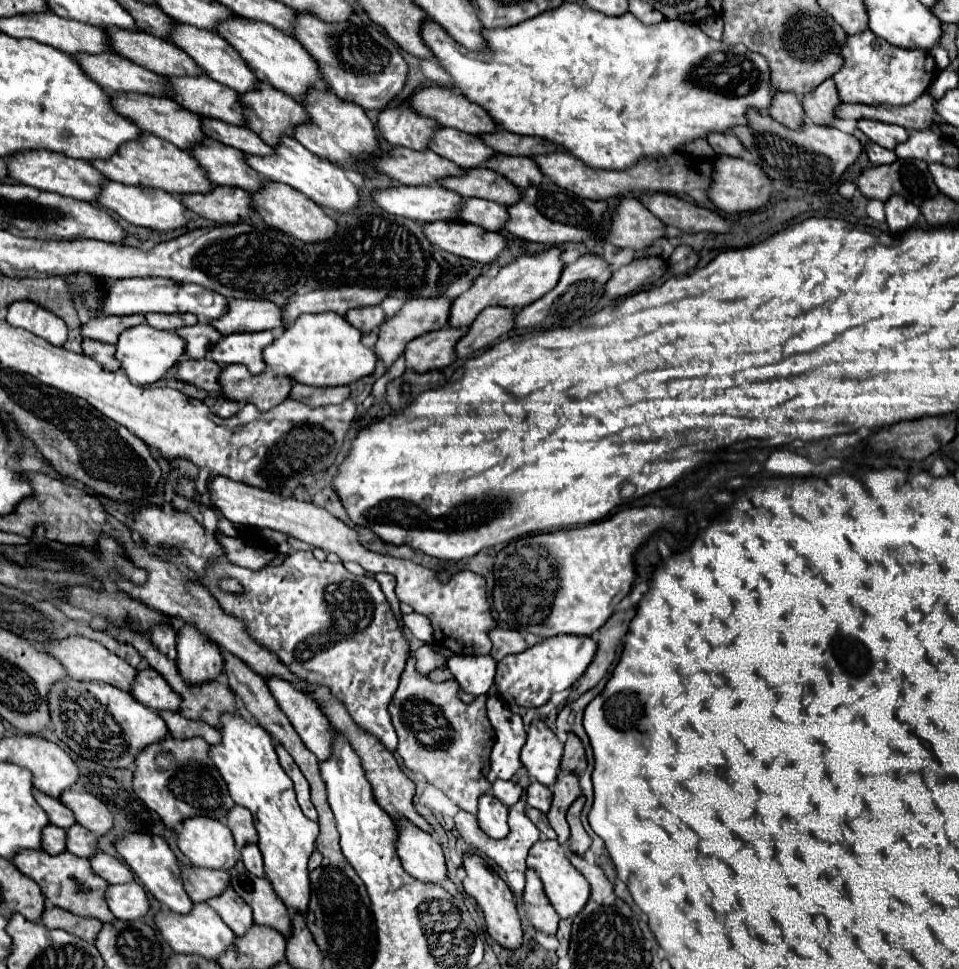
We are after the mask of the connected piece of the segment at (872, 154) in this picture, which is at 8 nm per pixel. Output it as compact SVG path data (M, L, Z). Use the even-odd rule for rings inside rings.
M872 143L866 147L866 153L868 153L868 159L872 161L872 165L890 165L896 161L896 153L890 151L890 149L882 149L880 145Z

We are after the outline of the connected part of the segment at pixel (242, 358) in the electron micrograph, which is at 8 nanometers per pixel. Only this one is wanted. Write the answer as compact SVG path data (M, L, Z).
M260 331L260 333L238 333L238 335L226 335L222 337L212 349L210 357L220 365L228 363L242 363L248 367L250 373L262 373L262 349L274 341L272 331Z

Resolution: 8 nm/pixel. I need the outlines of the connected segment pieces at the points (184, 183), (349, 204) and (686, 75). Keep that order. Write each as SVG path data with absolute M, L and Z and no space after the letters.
M146 135L142 143L126 143L118 155L112 155L106 163L92 163L98 171L102 171L108 179L124 183L124 185L138 185L138 187L152 187L162 189L172 195L186 195L186 193L210 193L214 185L210 183L202 165L194 159L192 153L174 147L172 143L158 139L156 135Z
M294 137L282 139L280 147L276 147L274 155L270 155L270 157L248 155L248 163L254 171L260 173L262 179L290 185L290 187L298 189L300 193L304 193L306 197L310 197L320 207L328 207L338 213L350 213L360 207L360 201L362 201L360 191L346 177L346 171L342 171L340 167L330 167L330 163L326 163L326 159L318 159L316 155L310 155L310 151L302 143L298 143Z
M562 3L558 9L542 13L534 19L528 19L524 23L518 23L514 27L506 27L506 29L484 29L484 37L488 41L490 51L468 51L466 47L458 45L454 39L450 39L450 35L432 19L428 19L422 27L422 39L426 41L426 45L432 49L436 61L440 67L444 67L450 75L452 75L452 85L460 89L460 93L482 105L490 117L498 123L498 127L518 133L518 135L536 135L542 139L550 139L562 147L566 147L568 153L572 153L574 157L582 159L586 165L590 167L598 167L598 169L630 169L634 167L640 159L644 157L668 157L672 153L676 153L680 147L686 147L688 143L696 141L696 139L706 139L710 133L726 133L736 125L746 125L746 113L750 109L756 109L762 115L768 115L768 109L772 105L774 99L774 89L770 85L770 69L768 69L768 61L758 55L748 51L742 45L726 45L722 41L714 41L710 39L698 25L694 23L686 23L686 21L668 21L664 19L662 23L656 25L644 25L642 21L638 21L634 15L620 15L620 17L608 17L602 13L596 13L592 9L584 9L578 3Z

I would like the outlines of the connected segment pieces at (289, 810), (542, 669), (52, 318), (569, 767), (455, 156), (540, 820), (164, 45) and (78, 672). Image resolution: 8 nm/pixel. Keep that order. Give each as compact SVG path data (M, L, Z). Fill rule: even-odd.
M222 715L222 743L210 747L210 755L224 777L234 803L250 809L252 817L256 817L254 825L260 837L258 847L264 857L264 871L276 895L288 909L306 915L310 901L308 859L316 845L318 823L304 817L292 781L278 763L270 733L248 723L240 715Z
M556 635L542 639L528 651L510 655L498 663L494 679L498 685L498 693L506 701L506 705L510 699L510 703L520 707L542 707L550 701L552 693L572 687L584 675L584 671L596 655L596 649L598 643L592 637L582 635Z
M16 301L10 305L8 309L8 317L6 321L14 327L22 327L42 339L46 339L48 343L62 347L66 341L66 325L60 317L56 317L54 313L36 307L30 301Z
M568 733L568 741L564 745L564 755L562 755L562 769L580 775L586 769L586 765L588 759L582 741L578 739L576 733Z
M442 127L442 131L434 135L430 149L464 169L484 167L492 157L498 155L482 139L450 127Z
M526 809L526 815L530 817L530 821L548 837L548 839L556 839L556 835L554 835L554 829L548 825L548 819L546 819L546 815L542 813L542 811L538 811L538 809Z
M106 31L108 35L114 35L114 43L118 43L118 51L122 51L122 55L134 63L138 63L140 67L158 73L158 75L166 75L166 77L200 77L206 75L202 73L202 67L198 67L198 63L194 59L190 59L190 55L182 49L178 49L176 45L164 41L164 39L154 39L154 35L148 35L142 31L142 35L126 35L126 31Z
M70 637L70 639L62 639L62 643L48 643L42 649L48 651L50 655L54 655L66 667L68 677L72 677L76 681L102 681L102 683L114 685L122 691L130 691L132 681L136 679L136 673L138 673L138 669L130 667L124 659L110 653L106 647L102 647L100 643L96 643L92 639Z

